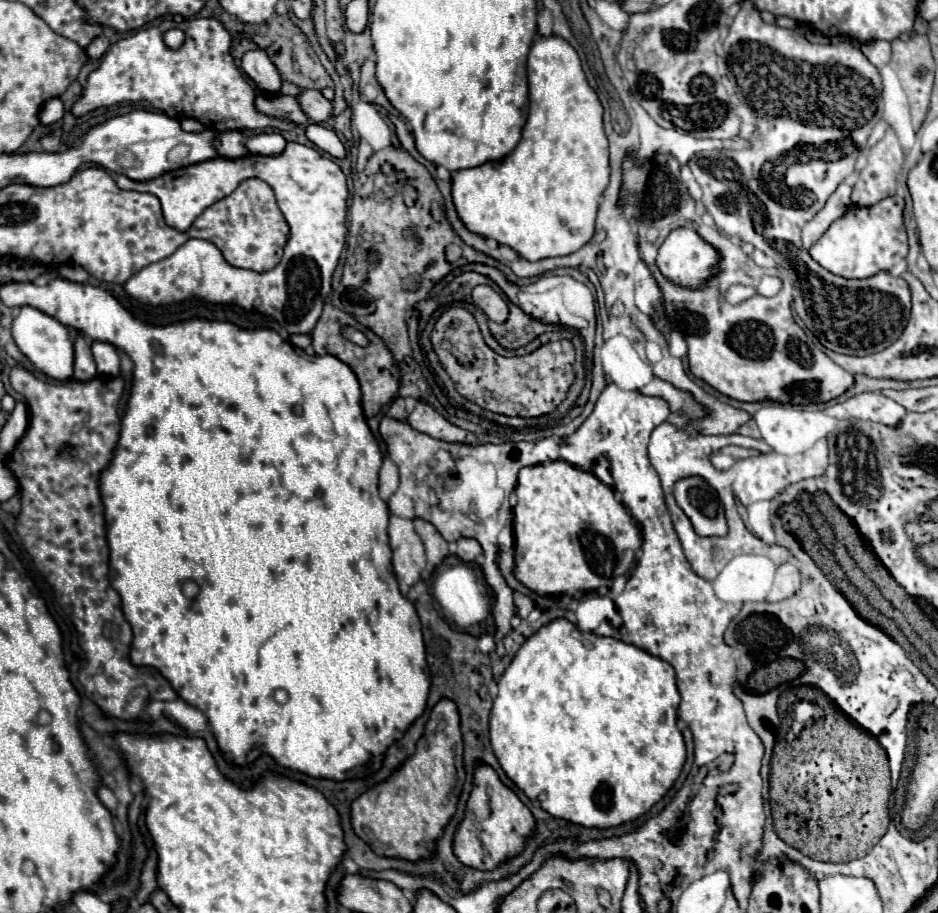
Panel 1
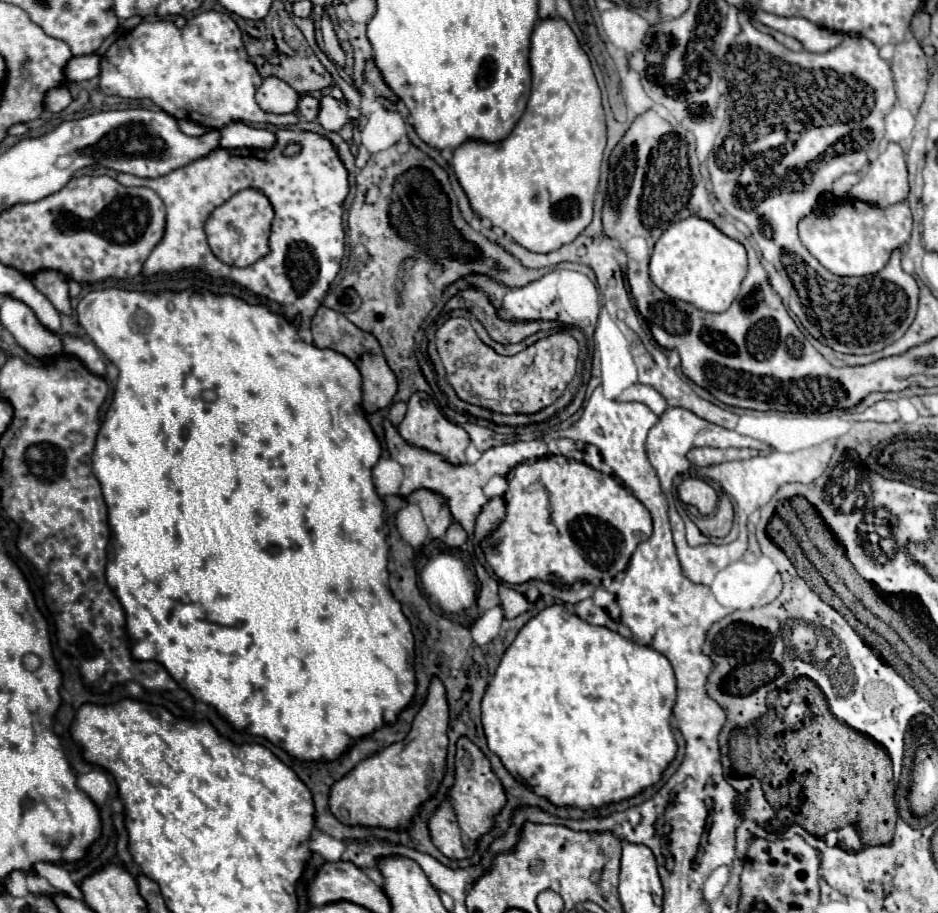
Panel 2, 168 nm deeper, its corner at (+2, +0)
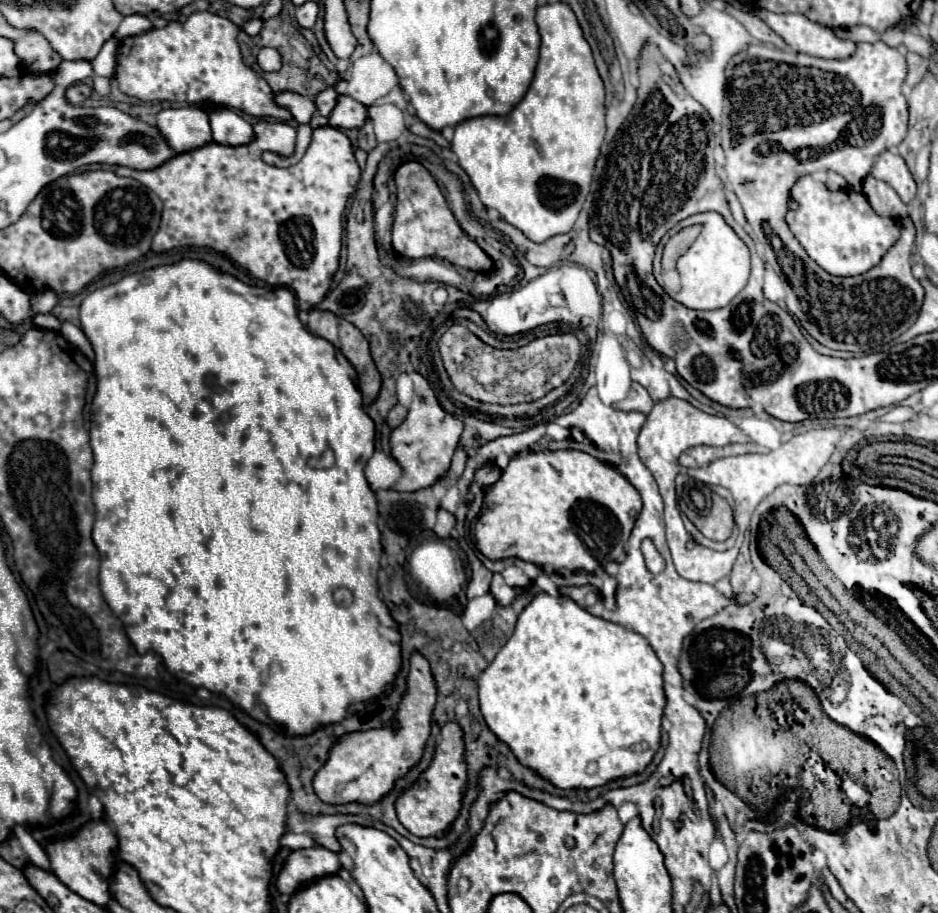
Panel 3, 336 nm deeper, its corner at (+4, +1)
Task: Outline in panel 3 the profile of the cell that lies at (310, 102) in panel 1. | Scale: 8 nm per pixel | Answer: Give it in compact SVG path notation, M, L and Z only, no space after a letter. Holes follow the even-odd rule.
M345 95L337 97L337 105L329 115L329 125L337 129L359 129L367 119L367 109Z

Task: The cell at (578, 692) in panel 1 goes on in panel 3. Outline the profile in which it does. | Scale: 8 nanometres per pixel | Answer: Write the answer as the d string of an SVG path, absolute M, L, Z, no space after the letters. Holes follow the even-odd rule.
M541 593L523 609L523 613L517 619L517 627L515 627L511 639L497 653L493 663L481 673L479 703L481 703L481 713L485 717L485 723L491 729L491 733L513 751L513 755L517 757L517 761L523 767L533 769L539 777L547 779L551 785L555 785L559 789L593 789L593 787L607 785L613 779L625 779L625 777L643 773L647 769L647 765L653 761L655 753L659 751L661 717L663 717L663 709L665 709L663 665L643 635L639 635L635 631L627 631L625 627L621 627L617 623L597 619L595 615L587 613L575 601L571 601L563 595L551 597L547 593Z

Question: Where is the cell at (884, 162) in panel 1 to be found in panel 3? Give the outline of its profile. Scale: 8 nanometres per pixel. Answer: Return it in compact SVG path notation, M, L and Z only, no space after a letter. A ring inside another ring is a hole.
M883 151L877 157L877 163L871 169L871 175L879 181L885 181L889 187L895 189L895 193L903 199L903 203L909 203L915 197L915 179L905 163L903 157Z

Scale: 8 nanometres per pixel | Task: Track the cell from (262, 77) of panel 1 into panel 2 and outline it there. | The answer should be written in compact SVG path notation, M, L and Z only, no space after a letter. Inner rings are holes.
M275 76L263 80L255 98L265 112L273 112L273 114L297 112L297 104L299 104L299 94L287 82Z

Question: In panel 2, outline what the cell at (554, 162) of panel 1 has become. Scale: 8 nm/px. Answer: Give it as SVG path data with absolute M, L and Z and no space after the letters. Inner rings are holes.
M543 18L535 26L531 36L531 72L531 96L511 134L503 142L467 140L455 148L451 164L471 208L479 216L489 218L493 226L503 228L505 234L531 252L553 252L559 246L573 242L591 222L607 138L605 114L589 56L563 18Z

